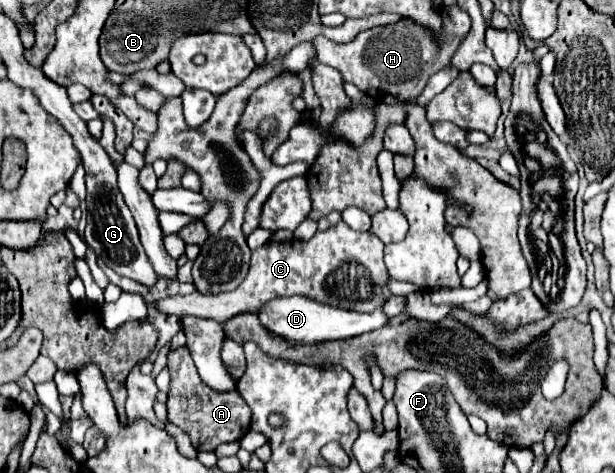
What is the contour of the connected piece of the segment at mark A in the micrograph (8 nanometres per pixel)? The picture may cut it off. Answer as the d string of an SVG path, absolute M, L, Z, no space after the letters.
M185 346L169 352L167 366L171 372L167 420L179 426L183 432L187 432L193 446L199 452L213 452L219 444L237 442L249 432L251 408L247 406L247 402L241 398L239 392L215 394L215 390L207 390L207 386L199 382L199 374L195 370L193 358Z

